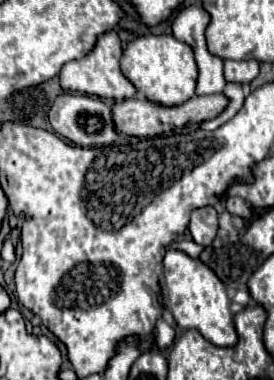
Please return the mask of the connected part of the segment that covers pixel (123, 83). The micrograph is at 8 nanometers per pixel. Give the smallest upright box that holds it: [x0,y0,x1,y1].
[60,30,136,100]

